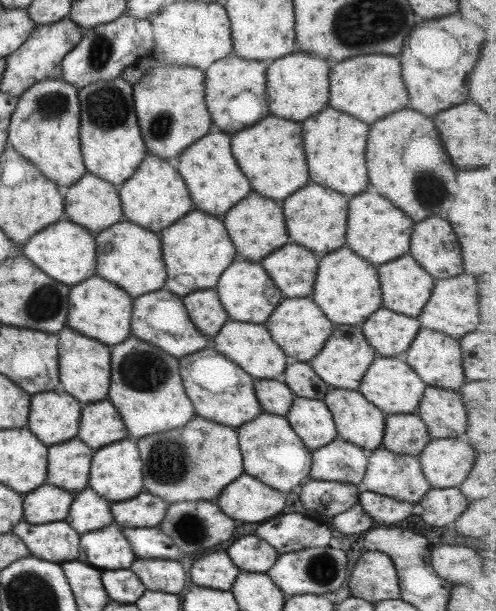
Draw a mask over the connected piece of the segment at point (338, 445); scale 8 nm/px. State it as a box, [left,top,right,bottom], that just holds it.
[309,438,368,483]

